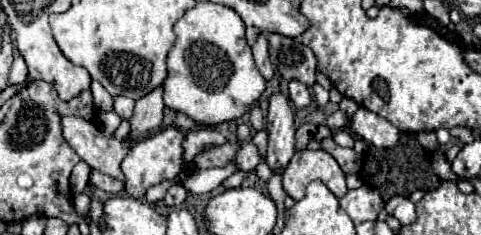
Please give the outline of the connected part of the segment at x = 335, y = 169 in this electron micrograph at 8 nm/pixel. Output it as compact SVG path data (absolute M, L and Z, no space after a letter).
M300 150L294 154L286 170L282 172L282 184L290 198L304 198L304 190L312 180L320 180L328 186L328 190L340 198L346 194L344 172L338 162L326 150Z

